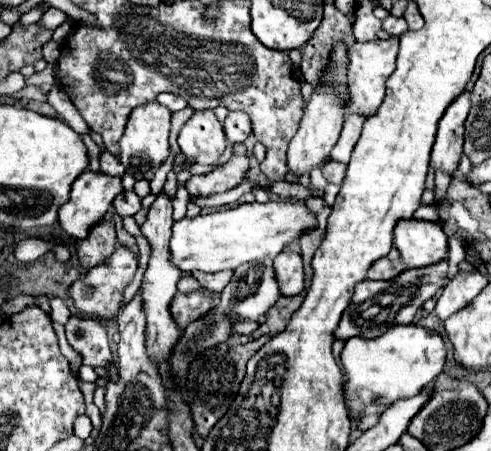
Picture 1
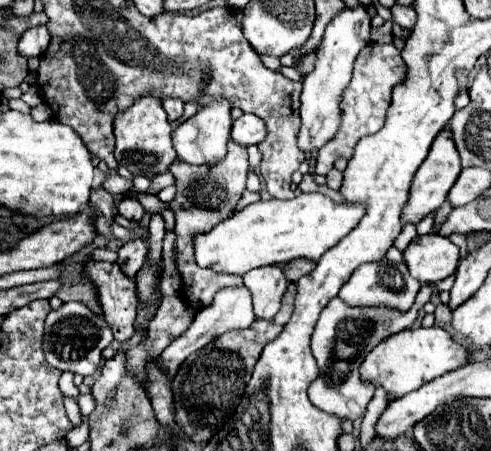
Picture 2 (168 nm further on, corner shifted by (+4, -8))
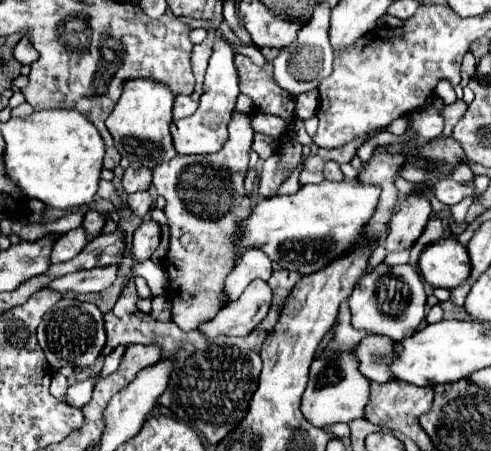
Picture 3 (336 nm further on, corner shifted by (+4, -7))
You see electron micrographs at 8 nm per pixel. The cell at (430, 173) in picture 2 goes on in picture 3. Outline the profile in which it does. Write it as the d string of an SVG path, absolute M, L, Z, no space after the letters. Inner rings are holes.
M405 195L401 197L401 203L403 207L399 207L389 223L389 235L385 239L387 253L413 247L429 221L431 203L425 197Z

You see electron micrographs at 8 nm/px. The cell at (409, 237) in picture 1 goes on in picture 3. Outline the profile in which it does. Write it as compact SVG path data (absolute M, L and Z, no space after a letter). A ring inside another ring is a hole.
M441 239L421 253L419 271L433 287L455 289L471 275L471 261L467 249L455 239Z

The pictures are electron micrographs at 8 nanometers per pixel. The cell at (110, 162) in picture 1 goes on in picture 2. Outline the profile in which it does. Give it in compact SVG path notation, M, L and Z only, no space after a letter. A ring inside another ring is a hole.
M111 170L111 172L105 176L105 180L103 180L103 188L105 188L109 194L113 194L113 196L121 196L123 192L127 192L127 190L133 188L133 182L131 182L131 180L125 180L123 176L119 176L117 170Z

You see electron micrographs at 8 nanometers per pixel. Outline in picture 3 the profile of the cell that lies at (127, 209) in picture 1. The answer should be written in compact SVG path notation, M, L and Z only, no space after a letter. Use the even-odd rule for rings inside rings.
M139 191L139 193L131 193L129 201L127 201L129 209L137 215L137 217L145 217L151 211L153 205L153 197L149 191Z

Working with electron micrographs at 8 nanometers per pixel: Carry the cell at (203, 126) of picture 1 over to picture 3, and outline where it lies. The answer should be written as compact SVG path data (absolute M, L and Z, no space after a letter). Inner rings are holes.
M215 37L213 55L209 59L209 67L205 73L205 87L199 99L197 111L187 117L171 123L173 145L179 155L201 155L201 153L217 153L227 141L227 123L237 103L239 95L239 75L235 69L235 51L225 41L225 37Z

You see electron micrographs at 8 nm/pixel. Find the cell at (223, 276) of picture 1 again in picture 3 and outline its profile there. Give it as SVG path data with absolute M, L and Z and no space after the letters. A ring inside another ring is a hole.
M233 111L233 117L231 117L231 121L229 121L229 139L227 139L227 143L223 145L221 151L211 153L211 155L191 155L191 157L187 157L187 155L185 155L185 157L183 157L183 155L177 155L177 157L173 157L171 161L161 163L161 165L155 167L155 171L153 171L153 185L155 185L157 193L167 199L167 205L165 205L163 211L165 211L165 217L167 217L167 221L169 221L169 251L167 251L165 261L163 261L163 267L165 267L165 271L167 271L167 275L169 275L167 299L171 301L171 307L173 307L173 309L171 309L171 321L177 323L183 331L193 331L193 329L197 329L199 323L203 323L203 319L211 319L211 315L217 315L217 311L227 303L227 297L225 297L225 277L229 275L231 267L235 265L235 245L233 245L233 243L235 243L235 237L237 237L239 231L241 231L239 223L243 223L243 221L251 215L251 199L249 199L247 193L245 193L243 179L245 179L245 173L247 173L247 163L249 163L249 151L251 151L253 135L255 135L255 131L253 131L253 127L251 127L249 115L247 115L247 113Z

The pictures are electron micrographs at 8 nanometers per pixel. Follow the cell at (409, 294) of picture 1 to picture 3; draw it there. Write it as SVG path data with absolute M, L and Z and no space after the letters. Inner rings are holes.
M345 299L339 307L339 315L337 315L337 323L335 323L335 339L327 345L323 355L313 361L311 373L309 373L309 385L303 393L301 413L307 417L307 421L311 425L327 427L327 425L335 425L335 423L349 423L353 419L363 417L363 409L369 399L369 379L365 379L359 373L353 349L355 349L355 343L359 343L359 339L363 339L367 335L371 335L371 333L355 331L351 327L349 303Z

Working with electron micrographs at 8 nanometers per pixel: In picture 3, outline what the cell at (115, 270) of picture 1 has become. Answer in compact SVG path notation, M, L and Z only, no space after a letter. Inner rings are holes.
M143 221L133 235L133 259L137 263L147 261L161 241L161 225L155 221Z

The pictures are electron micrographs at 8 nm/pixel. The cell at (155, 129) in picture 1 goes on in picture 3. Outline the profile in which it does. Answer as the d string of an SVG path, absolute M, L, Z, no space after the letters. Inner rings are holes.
M139 77L125 83L123 95L119 103L115 105L113 113L107 117L107 129L113 135L115 147L121 153L121 157L127 157L131 163L137 163L141 167L157 167L159 163L165 163L167 159L173 159L177 155L169 125L173 121L173 101L175 95L171 89L155 79Z

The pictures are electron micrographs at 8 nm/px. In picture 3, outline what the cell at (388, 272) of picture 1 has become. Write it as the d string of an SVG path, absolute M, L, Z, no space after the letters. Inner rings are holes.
M377 265L349 295L351 325L361 331L389 335L395 341L411 337L425 317L425 289L417 271L409 265Z

